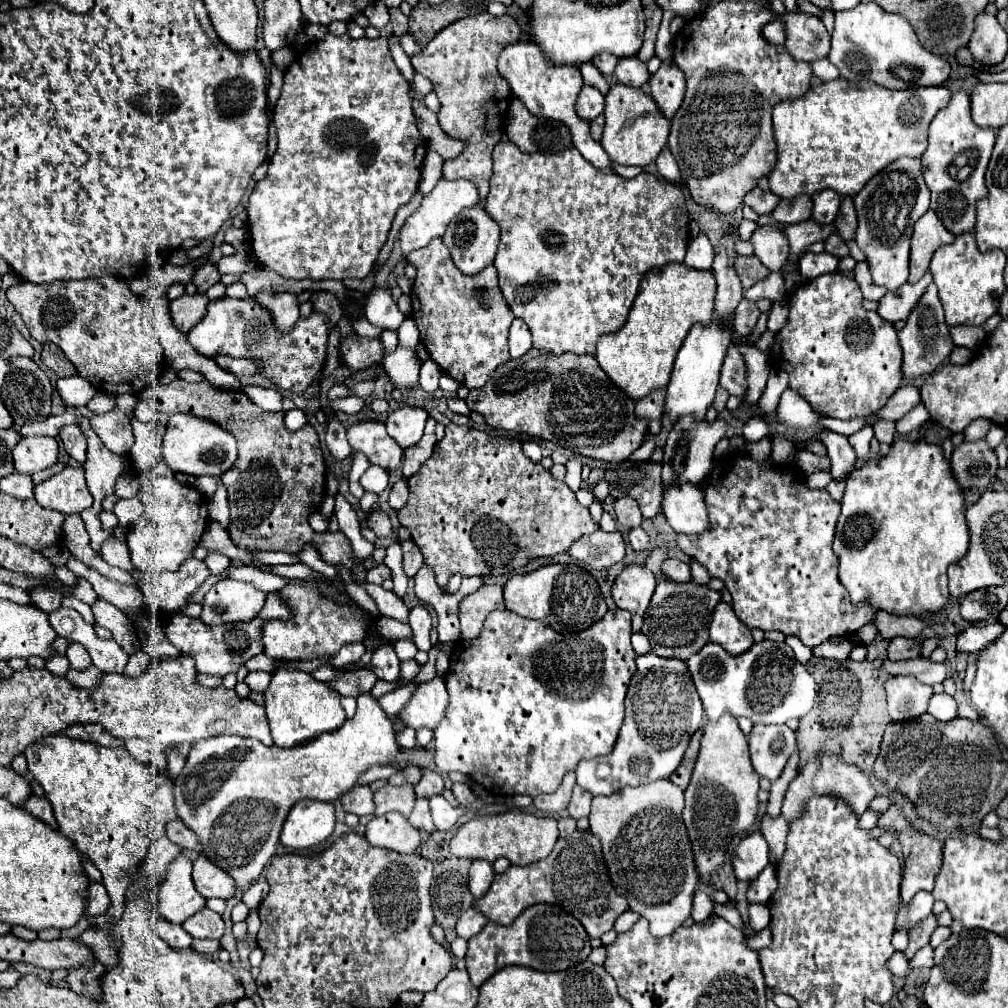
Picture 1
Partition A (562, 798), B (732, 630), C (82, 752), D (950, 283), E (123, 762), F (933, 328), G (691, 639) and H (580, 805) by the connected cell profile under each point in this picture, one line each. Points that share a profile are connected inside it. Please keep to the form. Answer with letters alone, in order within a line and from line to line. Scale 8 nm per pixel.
A
B
C E
D
F
G
H

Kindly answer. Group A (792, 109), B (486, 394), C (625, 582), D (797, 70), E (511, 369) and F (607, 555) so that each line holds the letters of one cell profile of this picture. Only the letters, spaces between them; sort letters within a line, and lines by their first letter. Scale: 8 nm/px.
A
B E
C
D
F

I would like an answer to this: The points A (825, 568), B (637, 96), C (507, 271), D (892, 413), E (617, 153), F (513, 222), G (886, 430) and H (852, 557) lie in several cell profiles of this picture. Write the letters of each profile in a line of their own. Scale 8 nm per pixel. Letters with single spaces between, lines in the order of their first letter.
A
B E
C F
D
G
H

